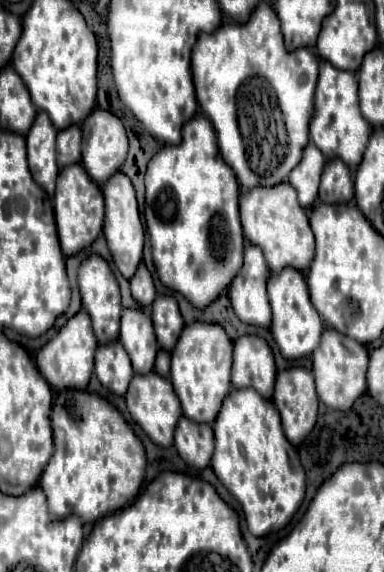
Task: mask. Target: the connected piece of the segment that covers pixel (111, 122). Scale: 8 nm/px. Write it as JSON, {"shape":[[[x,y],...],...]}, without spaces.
{"shape":[[[97,107],[87,115],[81,129],[83,129],[83,145],[81,145],[83,147],[83,159],[81,159],[81,163],[85,165],[91,179],[97,181],[99,185],[103,185],[103,181],[107,181],[107,177],[111,177],[111,173],[119,171],[119,167],[125,161],[125,155],[127,155],[125,127],[115,113]]]}

